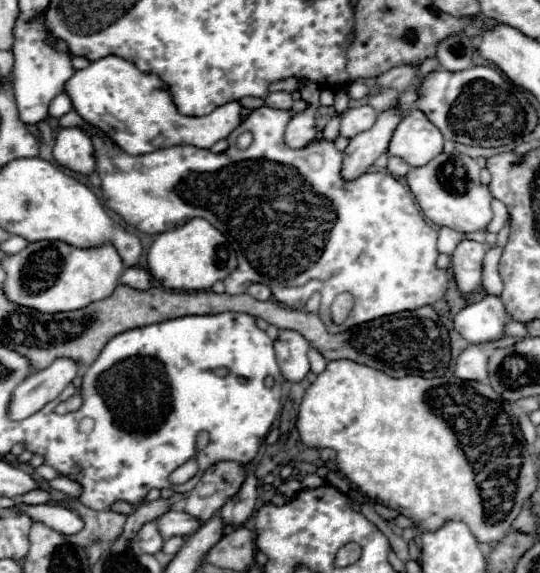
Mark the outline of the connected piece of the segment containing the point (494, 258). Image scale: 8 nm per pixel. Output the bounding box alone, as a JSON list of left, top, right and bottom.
[482,219,509,295]

